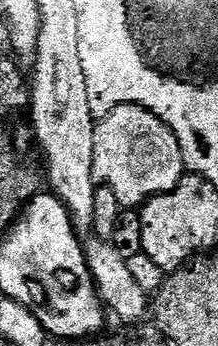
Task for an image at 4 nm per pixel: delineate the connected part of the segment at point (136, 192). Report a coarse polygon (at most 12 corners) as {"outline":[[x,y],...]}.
{"outline":[[145,107],[96,121],[93,176],[124,208],[183,179],[177,136]]}

